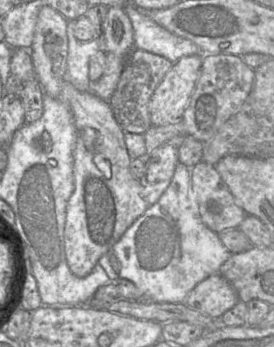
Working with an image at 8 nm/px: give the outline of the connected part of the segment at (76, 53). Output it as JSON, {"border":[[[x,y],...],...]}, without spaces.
{"border":[[[75,20],[67,23],[68,56],[64,79],[79,91],[89,91],[89,60],[102,50],[101,35],[90,41],[80,41],[74,35]]]}

